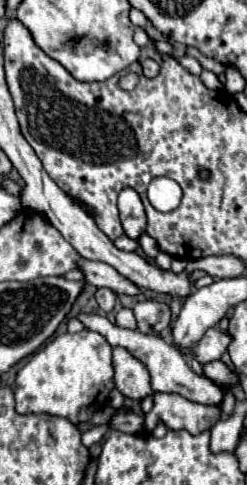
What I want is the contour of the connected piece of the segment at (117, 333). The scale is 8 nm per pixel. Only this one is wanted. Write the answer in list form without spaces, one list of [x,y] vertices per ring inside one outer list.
[[[80,312],[76,316],[88,330],[94,330],[94,332],[100,332],[108,342],[110,346],[124,346],[128,348],[138,360],[142,360],[152,376],[152,390],[154,392],[170,392],[170,394],[180,394],[184,396],[186,400],[190,402],[196,402],[196,404],[206,404],[206,406],[220,406],[222,404],[222,392],[220,388],[208,380],[206,376],[198,376],[196,372],[192,372],[190,364],[186,362],[184,354],[180,350],[176,350],[174,346],[166,344],[160,336],[154,336],[154,334],[142,334],[138,330],[126,330],[126,328],[120,328],[116,324],[112,324],[108,318],[104,316],[98,316],[98,314],[84,314]]]

